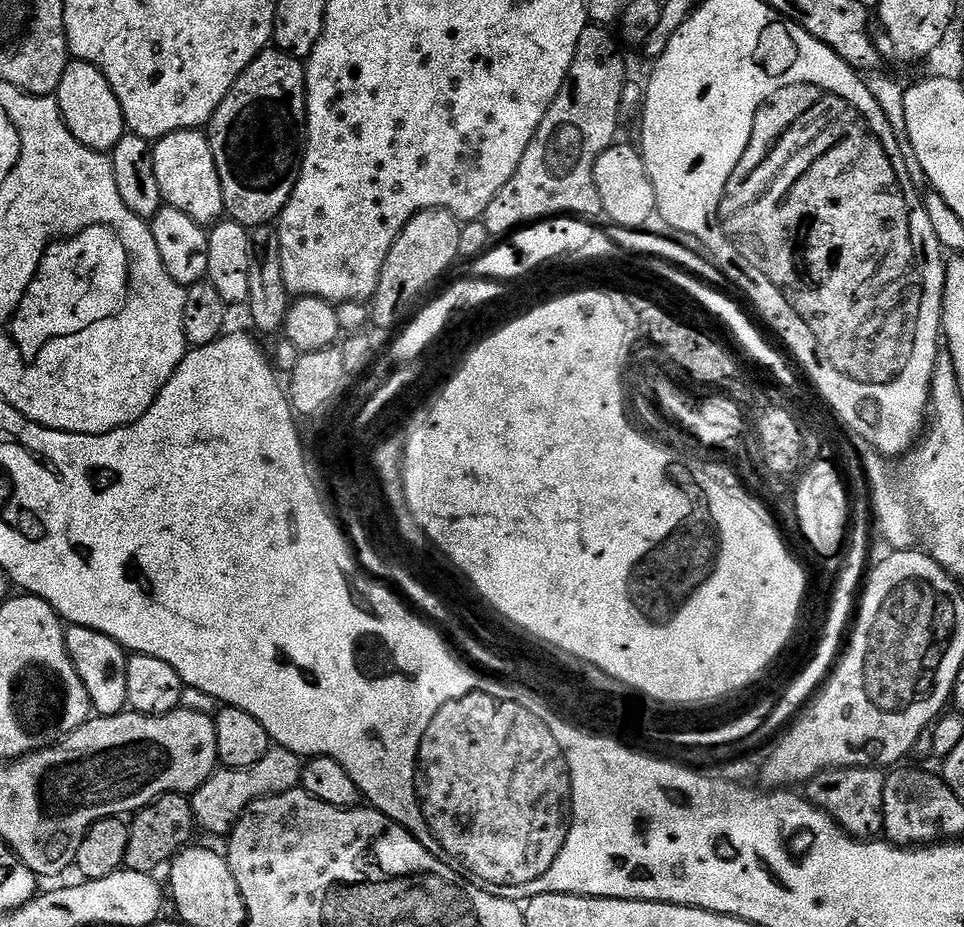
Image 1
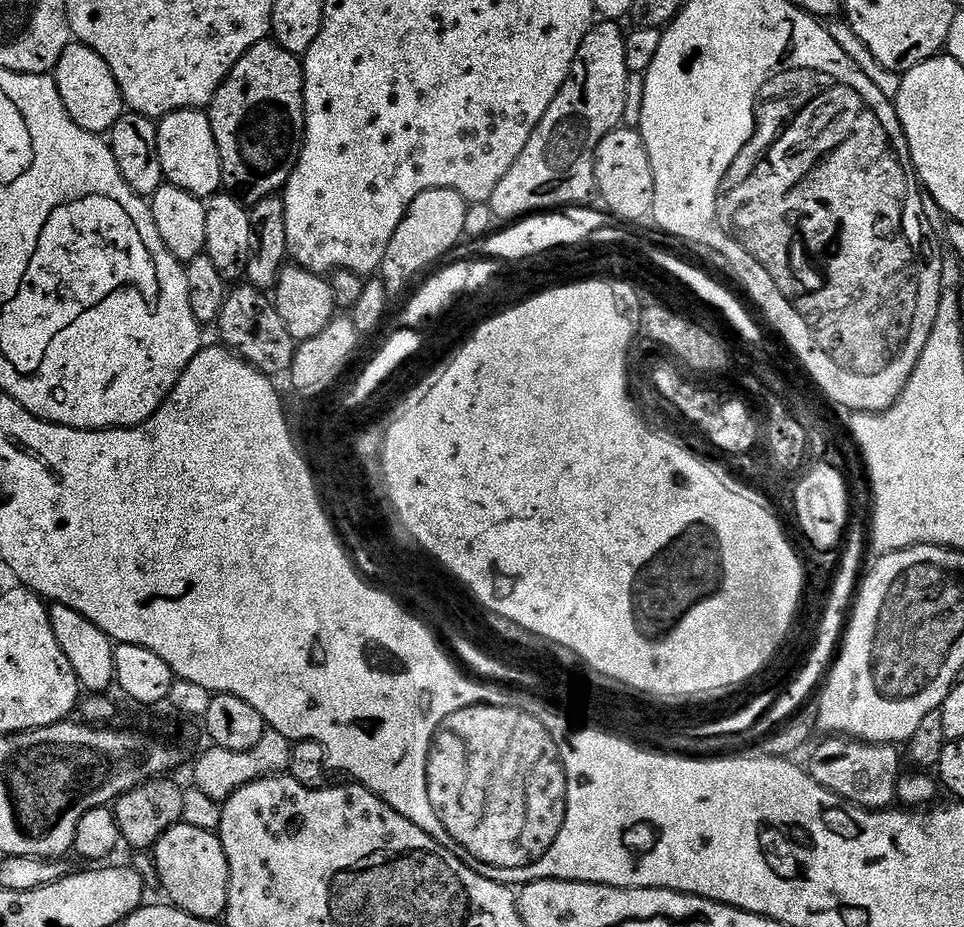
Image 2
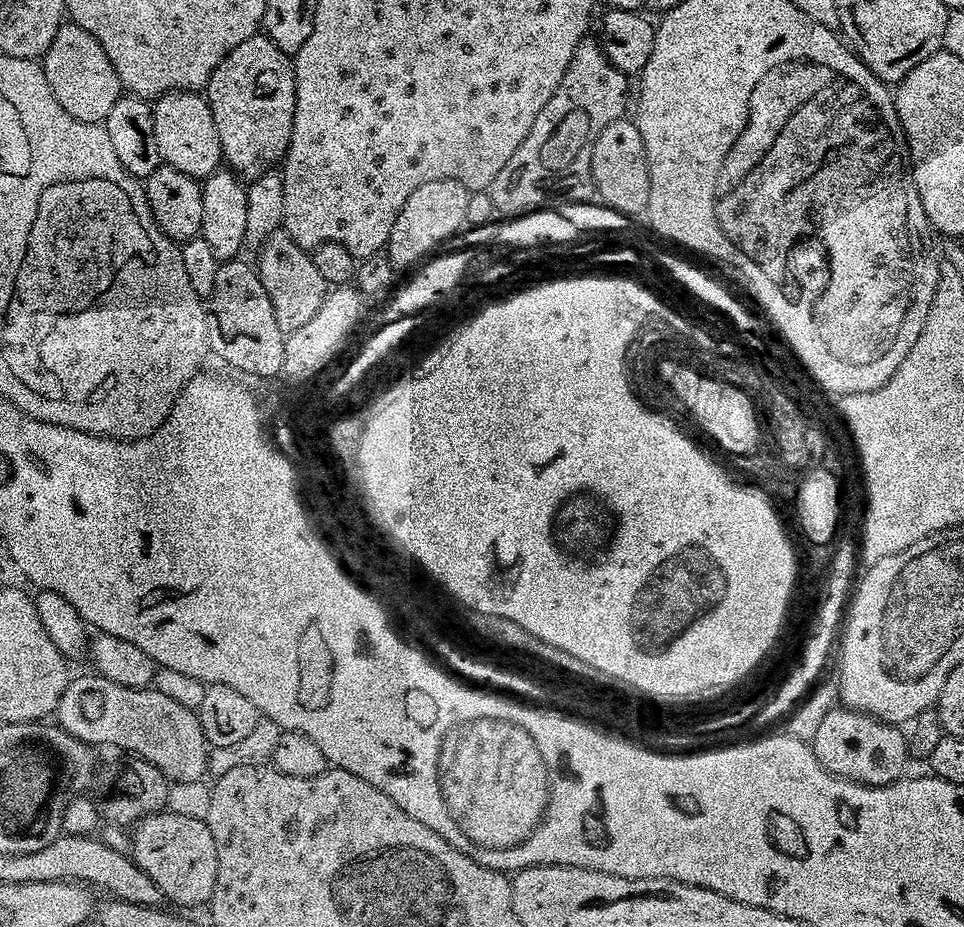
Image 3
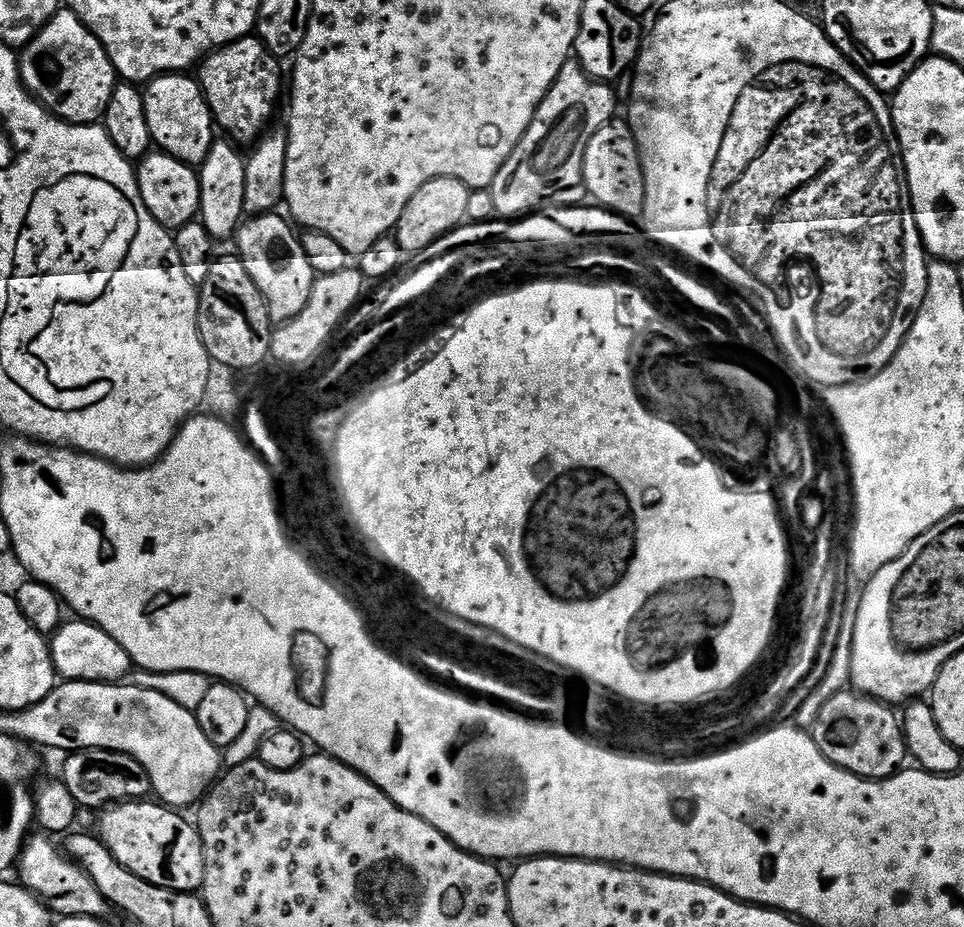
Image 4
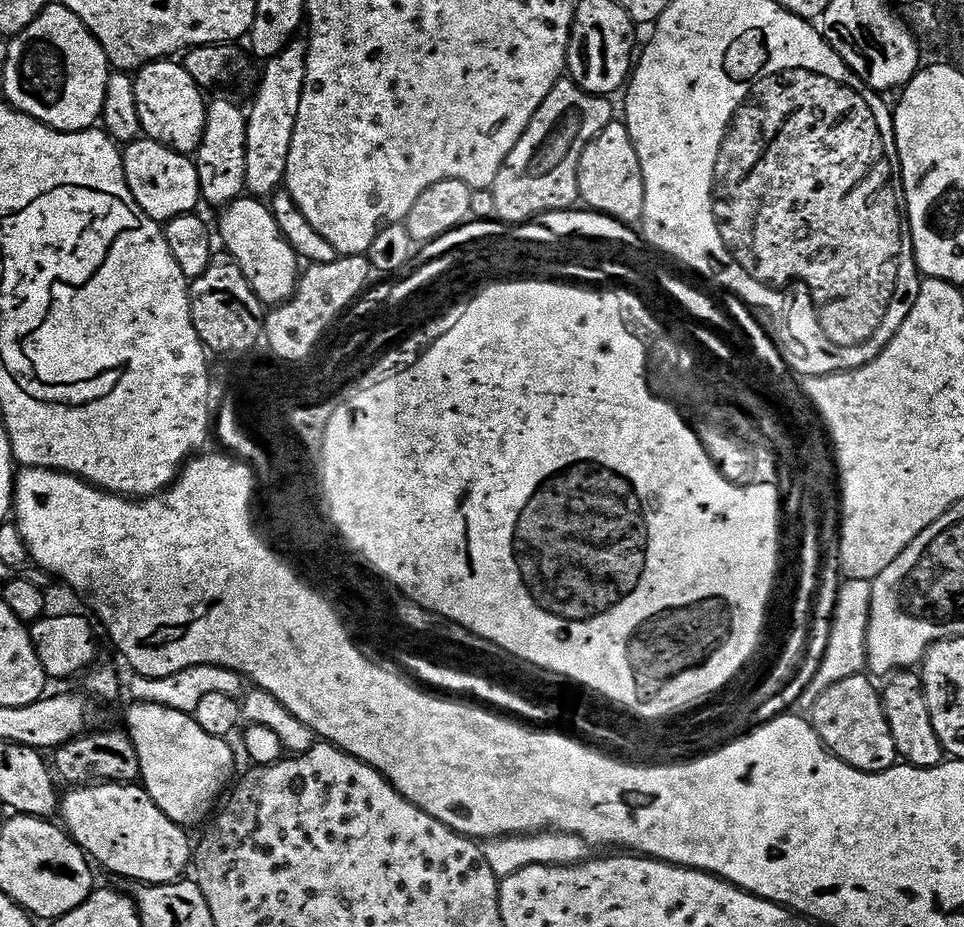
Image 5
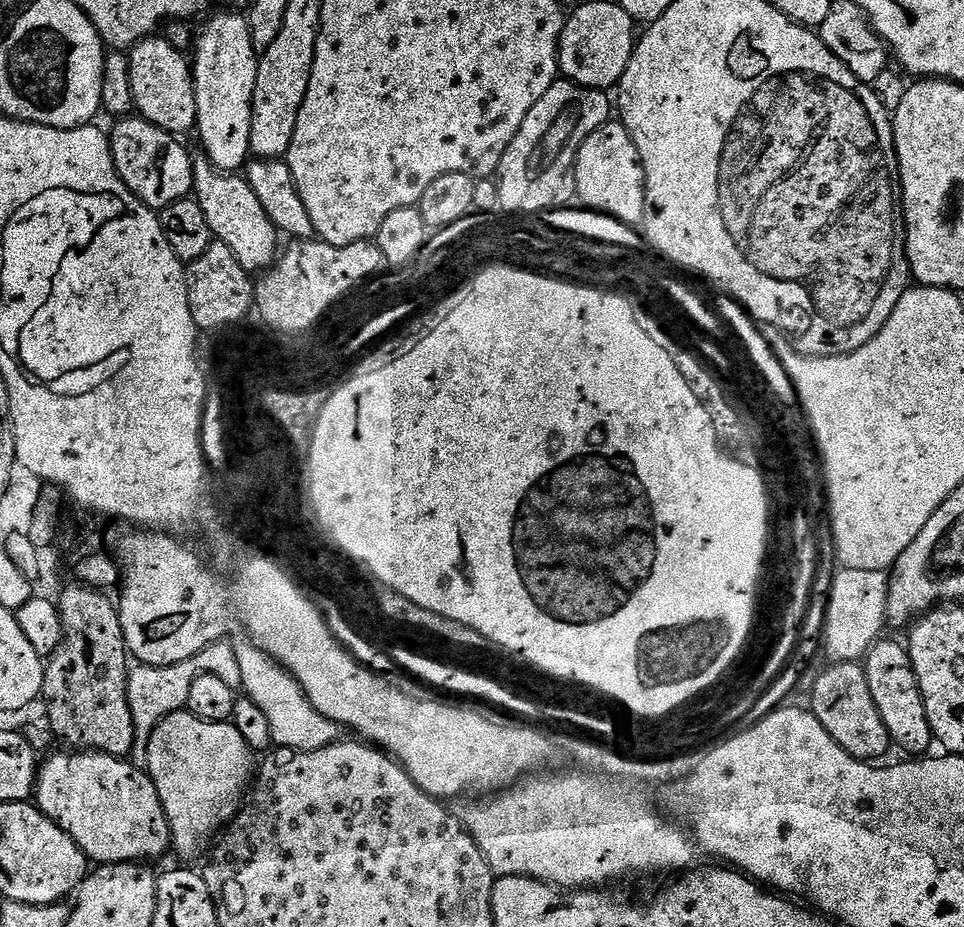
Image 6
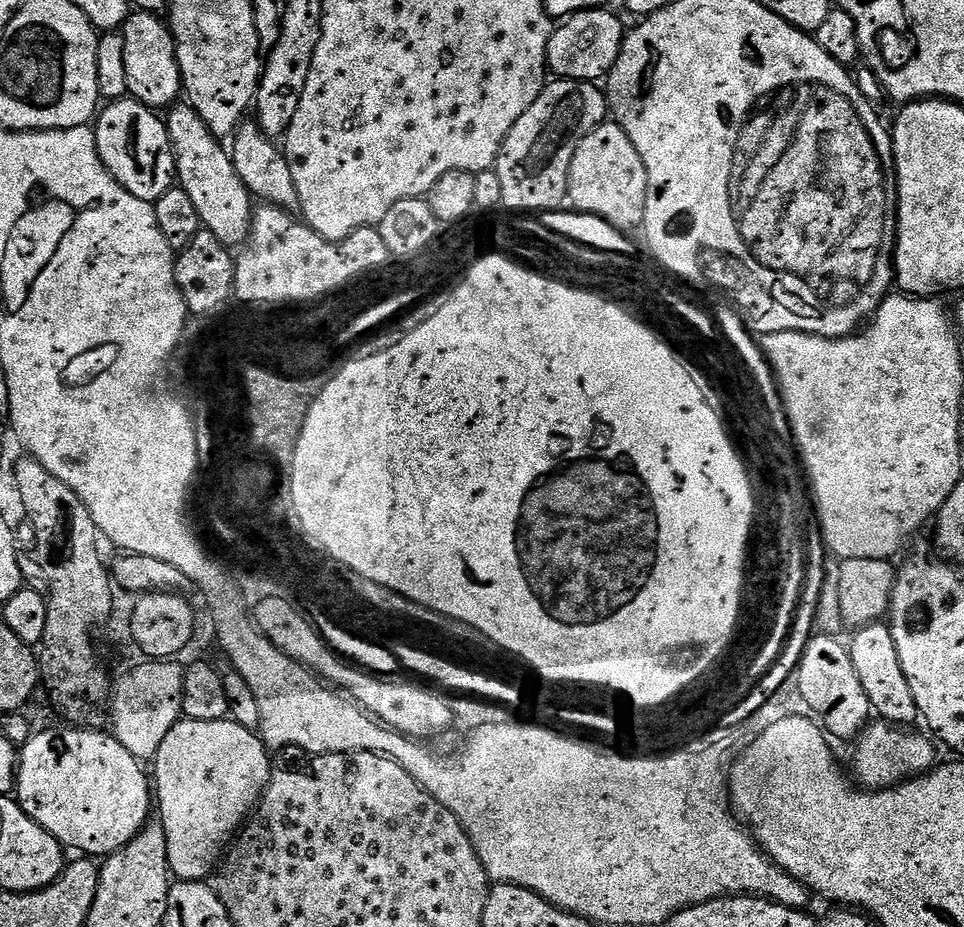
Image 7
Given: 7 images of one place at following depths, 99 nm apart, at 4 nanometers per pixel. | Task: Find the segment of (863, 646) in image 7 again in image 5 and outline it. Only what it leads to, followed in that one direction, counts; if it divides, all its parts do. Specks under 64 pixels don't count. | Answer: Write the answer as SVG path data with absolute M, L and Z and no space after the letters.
M897 670L887 680L888 685L882 688L882 699L884 713L890 722L890 734L894 734L897 757L913 768L936 768L945 763L946 753L930 718L921 673L916 670Z

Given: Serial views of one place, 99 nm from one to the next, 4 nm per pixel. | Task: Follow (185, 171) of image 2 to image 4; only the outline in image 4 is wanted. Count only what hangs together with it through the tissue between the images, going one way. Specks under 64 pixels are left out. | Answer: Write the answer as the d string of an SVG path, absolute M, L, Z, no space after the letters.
M170 72L148 81L143 89L146 122L150 126L153 145L166 156L173 156L189 166L203 163L214 143L212 111L200 88L199 79L191 75Z

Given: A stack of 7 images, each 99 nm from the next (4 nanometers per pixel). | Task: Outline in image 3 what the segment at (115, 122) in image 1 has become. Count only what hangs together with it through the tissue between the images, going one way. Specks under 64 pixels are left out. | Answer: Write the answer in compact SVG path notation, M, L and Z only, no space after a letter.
M75 26L61 28L58 38L54 38L54 46L50 46L50 50L42 58L42 75L60 109L78 124L103 125L107 121L110 110L114 110L114 106L122 99L120 79L114 66L101 50L100 43L93 36Z

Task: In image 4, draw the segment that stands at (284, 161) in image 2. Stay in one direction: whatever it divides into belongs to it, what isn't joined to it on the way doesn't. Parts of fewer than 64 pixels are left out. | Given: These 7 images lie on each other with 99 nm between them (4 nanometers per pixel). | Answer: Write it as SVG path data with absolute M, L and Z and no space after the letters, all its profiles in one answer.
M255 35L244 36L219 48L199 65L198 79L206 102L212 111L213 121L237 145L255 145L269 131L268 123L276 112L280 100L280 64Z

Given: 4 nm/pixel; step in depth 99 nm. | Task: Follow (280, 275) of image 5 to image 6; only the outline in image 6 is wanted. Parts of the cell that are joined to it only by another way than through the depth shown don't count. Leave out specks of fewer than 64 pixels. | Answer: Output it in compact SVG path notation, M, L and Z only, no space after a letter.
M200 158L192 166L192 192L194 199L202 206L202 214L206 214L206 222L210 222L213 237L230 246L230 250L234 250L234 258L238 258L238 262L245 270L250 274L260 274L276 263L278 233L270 222L266 210L262 210L262 202L258 202L254 190L250 190L248 181L243 175L220 172L208 159Z

